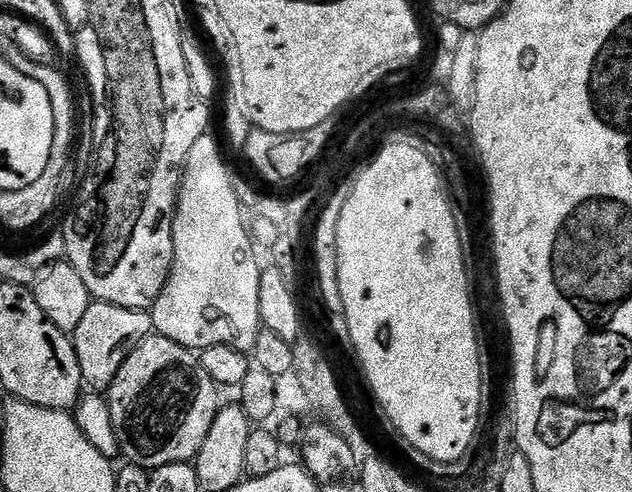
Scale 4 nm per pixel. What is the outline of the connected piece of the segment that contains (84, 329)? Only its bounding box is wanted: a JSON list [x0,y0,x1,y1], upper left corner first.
[70,300,152,391]

